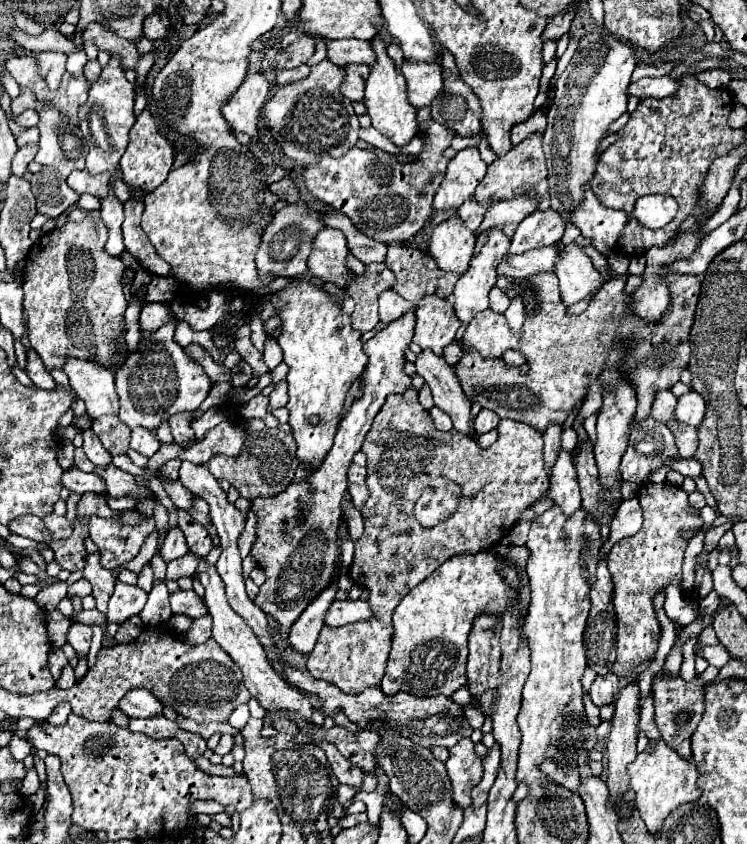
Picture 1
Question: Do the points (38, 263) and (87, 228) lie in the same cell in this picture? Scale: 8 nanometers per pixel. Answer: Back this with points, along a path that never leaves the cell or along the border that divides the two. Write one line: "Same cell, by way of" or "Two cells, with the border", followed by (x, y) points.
Same cell, by way of (63, 237)

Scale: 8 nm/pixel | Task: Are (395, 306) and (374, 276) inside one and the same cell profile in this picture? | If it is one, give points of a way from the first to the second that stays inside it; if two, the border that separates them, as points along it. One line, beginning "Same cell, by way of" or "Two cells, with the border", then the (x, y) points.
Two cells, with the border (380, 322), (377, 304), (379, 295), (383, 293), (383, 291), (387, 291), (387, 289), (392, 288)

